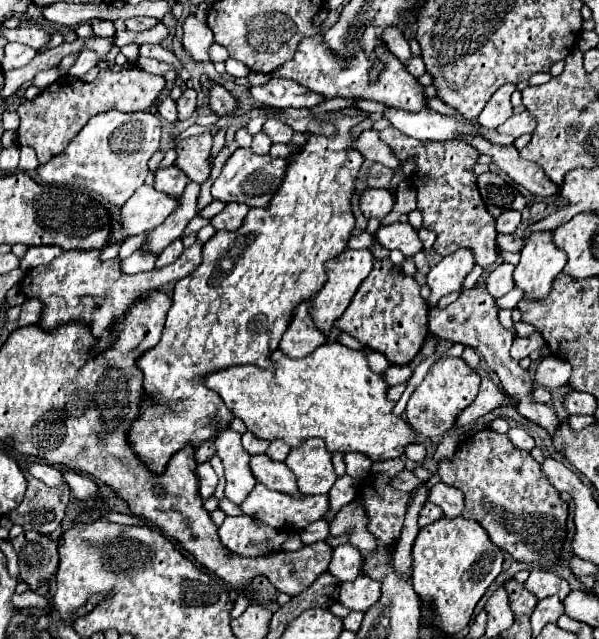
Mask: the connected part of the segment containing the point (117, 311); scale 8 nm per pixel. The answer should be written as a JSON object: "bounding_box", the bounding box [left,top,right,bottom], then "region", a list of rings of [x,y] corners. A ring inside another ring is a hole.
{"bounding_box":[21,242,203,348],"region":[[[195,242],[193,246],[185,248],[183,254],[169,266],[161,270],[139,272],[133,276],[121,272],[119,260],[107,260],[107,262],[99,260],[99,254],[101,254],[99,250],[97,252],[67,250],[53,262],[29,270],[25,278],[21,280],[21,292],[27,298],[39,298],[45,304],[41,320],[39,320],[39,324],[45,330],[51,330],[71,320],[85,322],[91,326],[91,332],[99,338],[99,346],[107,348],[115,340],[115,332],[111,330],[111,324],[117,322],[127,312],[127,308],[137,298],[141,298],[141,294],[147,294],[149,290],[161,288],[163,284],[169,284],[187,276],[195,266],[201,264],[201,250],[203,250],[201,242]]]}

